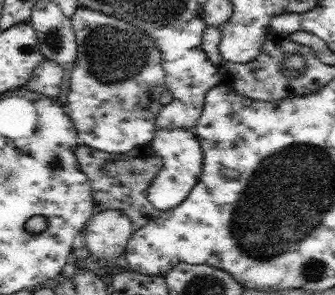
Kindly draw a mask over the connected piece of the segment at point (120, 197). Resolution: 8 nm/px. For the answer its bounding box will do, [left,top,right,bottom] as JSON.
[75,144,163,231]

